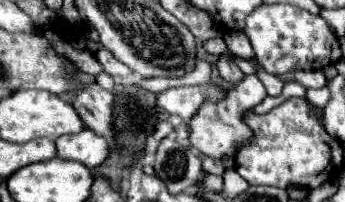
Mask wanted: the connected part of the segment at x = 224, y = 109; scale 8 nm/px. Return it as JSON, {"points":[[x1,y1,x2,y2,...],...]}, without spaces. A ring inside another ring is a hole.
{"points":[[250,75,250,77,244,77,242,83,230,87,230,93,224,101,220,101,216,105,204,103,200,107,200,111,194,115,194,119,190,119,190,123,188,123,192,145,200,153,204,153,206,157,212,157,216,161,222,161,224,157,232,159,240,147,244,147,248,141,252,141,252,129,240,121,242,113,250,107,256,107,264,97,266,97,266,89,264,89,262,81,256,75]]}

